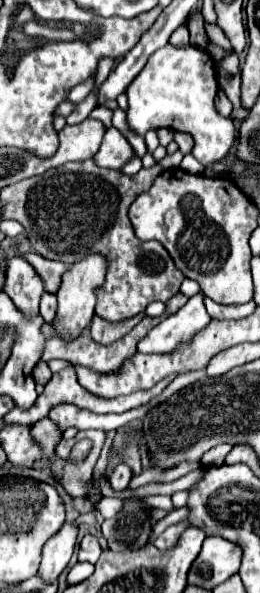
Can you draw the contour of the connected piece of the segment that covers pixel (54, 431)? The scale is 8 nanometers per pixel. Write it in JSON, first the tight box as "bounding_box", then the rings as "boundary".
{"bounding_box":[32,417,62,471],"boundary":[[[44,417],[44,419],[40,419],[40,421],[36,421],[36,423],[32,425],[32,435],[34,435],[34,439],[44,447],[44,455],[52,459],[52,467],[54,467],[56,471],[60,471],[60,469],[62,469],[62,461],[54,455],[54,447],[56,447],[56,443],[62,439],[60,427],[58,427],[50,417]]]}

